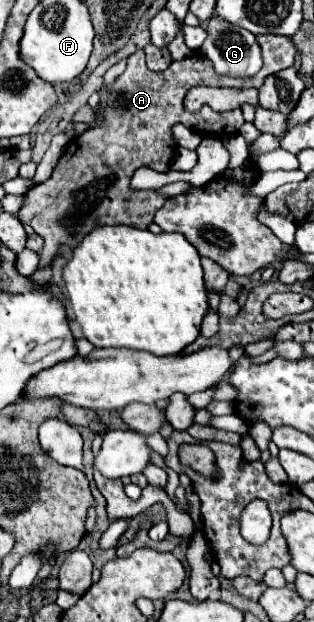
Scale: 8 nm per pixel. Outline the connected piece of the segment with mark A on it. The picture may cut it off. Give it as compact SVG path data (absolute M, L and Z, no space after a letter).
M258 35L256 43L262 49L262 57L264 57L264 65L262 69L252 75L252 77L230 77L230 75L216 75L212 61L206 57L186 57L182 61L174 61L166 71L150 71L146 67L146 59L144 59L144 51L136 51L134 55L128 57L128 67L126 71L108 87L100 89L100 111L102 111L102 123L82 135L78 135L74 141L68 143L68 149L64 151L64 155L60 157L52 177L36 187L32 187L26 195L24 195L24 205L18 211L18 219L26 219L26 223L42 235L44 239L44 247L40 249L40 267L48 267L56 257L60 257L62 249L76 249L80 239L84 239L84 235L88 235L94 227L100 225L128 225L128 227L136 227L136 229L148 229L148 225L154 219L154 213L166 203L166 195L162 195L156 189L150 191L134 191L130 189L130 179L132 173L140 167L150 167L154 171L168 171L172 165L172 157L174 157L174 141L172 141L172 125L182 123L186 127L192 127L194 131L202 131L204 135L232 135L238 133L238 129L244 125L242 119L242 111L240 109L232 109L232 111L224 111L224 113L216 113L210 107L202 107L196 113L190 113L184 109L184 97L192 87L198 85L206 85L206 87L260 87L264 83L264 79L268 75L274 75L282 69L288 69L294 65L296 59L296 47L292 43L290 37L282 37L282 35Z

